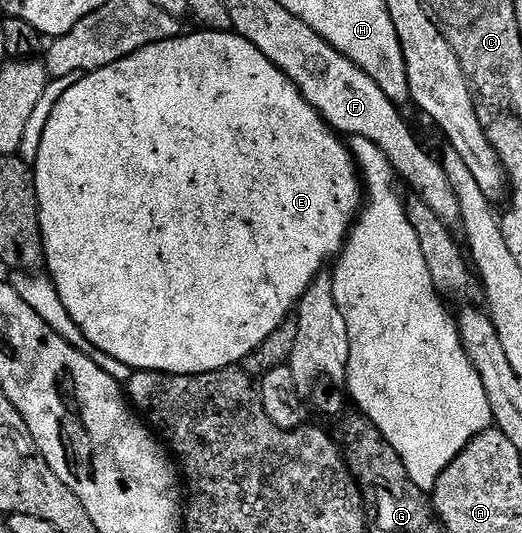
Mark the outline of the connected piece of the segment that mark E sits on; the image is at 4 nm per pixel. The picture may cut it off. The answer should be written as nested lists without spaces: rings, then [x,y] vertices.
[[[197,29],[197,34],[181,33],[178,38],[162,40],[158,44],[150,44],[122,60],[118,60],[113,66],[107,66],[101,70],[94,70],[90,74],[77,77],[60,94],[60,99],[52,106],[48,118],[43,119],[44,131],[42,132],[42,144],[38,148],[38,156],[34,163],[36,176],[36,195],[38,196],[38,208],[40,209],[40,227],[42,228],[42,240],[44,241],[44,266],[47,277],[56,285],[58,296],[62,296],[62,304],[66,304],[66,312],[70,312],[70,320],[78,324],[78,328],[86,336],[89,347],[101,354],[112,356],[114,360],[122,360],[133,372],[138,370],[160,370],[164,374],[205,374],[215,370],[225,370],[227,366],[240,366],[258,344],[266,340],[274,331],[284,323],[297,309],[300,298],[310,288],[310,284],[322,273],[328,261],[339,255],[344,248],[348,237],[348,231],[352,223],[356,221],[362,209],[362,179],[360,171],[356,169],[356,161],[352,158],[352,151],[348,149],[345,139],[337,134],[320,113],[304,99],[302,92],[293,82],[280,71],[250,40],[246,40],[241,34],[227,30]]]

